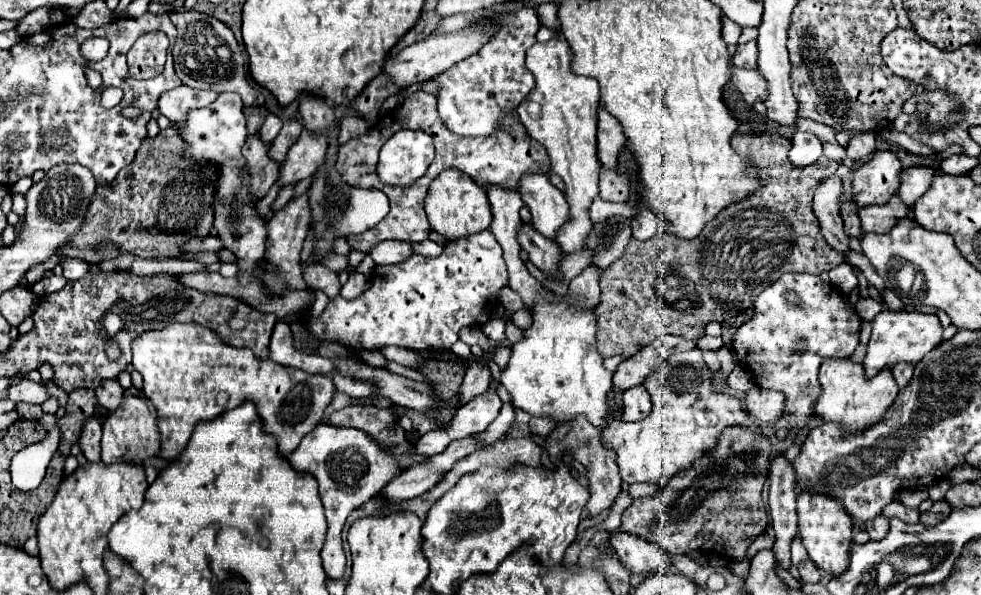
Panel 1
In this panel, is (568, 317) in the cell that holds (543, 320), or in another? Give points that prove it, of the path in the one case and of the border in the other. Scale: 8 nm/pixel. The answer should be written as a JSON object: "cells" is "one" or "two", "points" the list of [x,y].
{"cells":"one","points":[[556,319]]}

